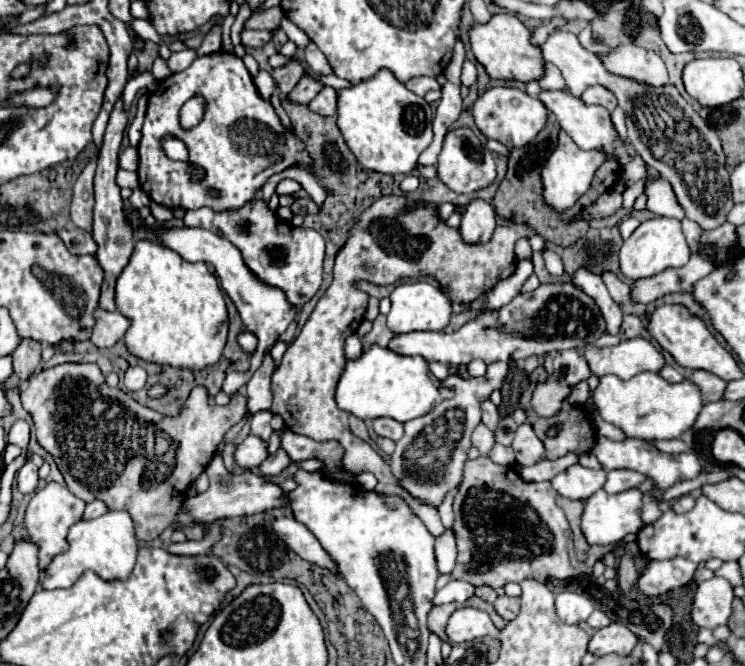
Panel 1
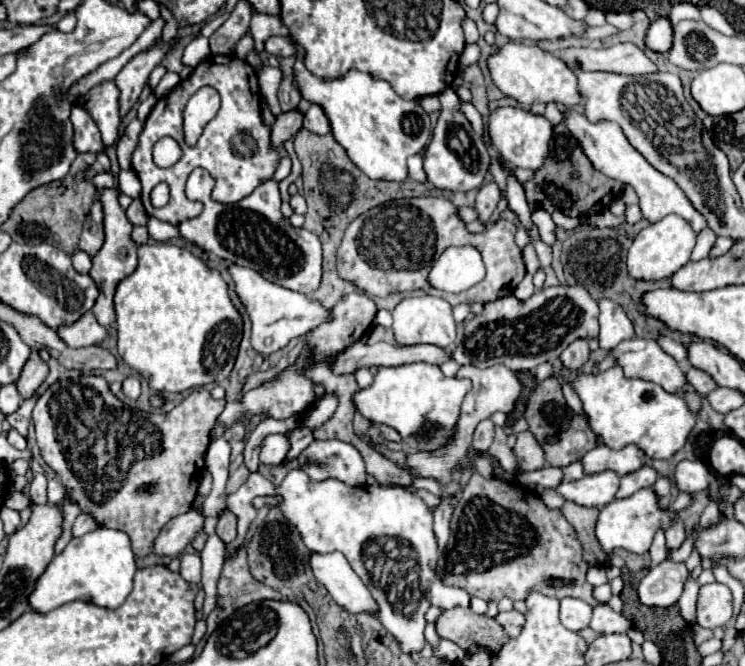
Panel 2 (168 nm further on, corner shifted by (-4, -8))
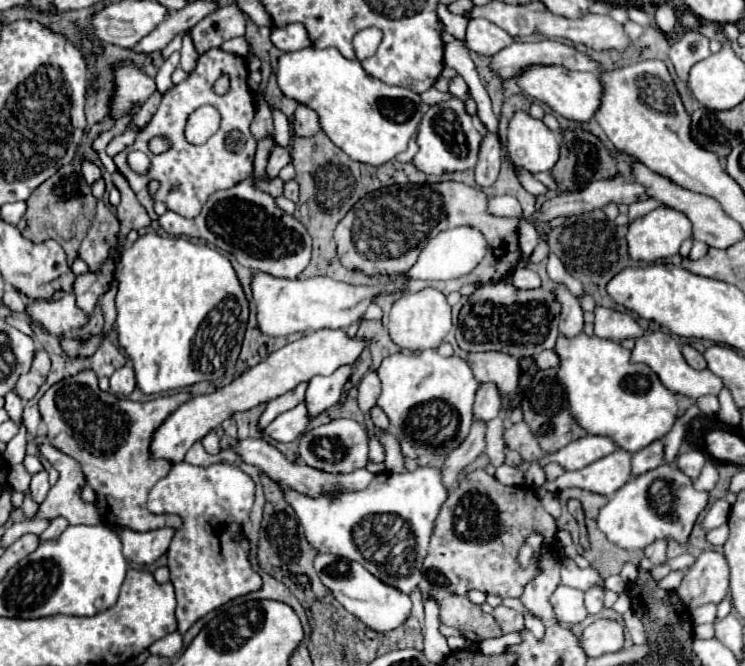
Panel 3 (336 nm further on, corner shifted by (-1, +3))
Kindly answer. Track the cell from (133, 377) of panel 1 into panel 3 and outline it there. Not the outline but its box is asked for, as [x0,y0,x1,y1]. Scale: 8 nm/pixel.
[110,365,136,395]

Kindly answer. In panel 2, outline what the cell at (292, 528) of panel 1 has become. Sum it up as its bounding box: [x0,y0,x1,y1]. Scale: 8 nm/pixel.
[311,552,377,614]

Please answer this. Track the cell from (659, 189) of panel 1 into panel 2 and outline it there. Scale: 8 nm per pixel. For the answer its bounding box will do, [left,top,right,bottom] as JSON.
[563,110,707,232]

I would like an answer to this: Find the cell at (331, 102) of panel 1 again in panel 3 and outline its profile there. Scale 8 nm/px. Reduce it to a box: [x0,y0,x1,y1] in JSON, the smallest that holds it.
[294,105,320,137]

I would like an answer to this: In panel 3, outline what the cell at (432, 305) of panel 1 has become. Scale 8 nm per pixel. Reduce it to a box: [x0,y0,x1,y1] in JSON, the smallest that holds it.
[388,289,452,353]

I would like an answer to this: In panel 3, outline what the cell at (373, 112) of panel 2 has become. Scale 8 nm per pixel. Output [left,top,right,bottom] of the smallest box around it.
[276,47,422,167]

